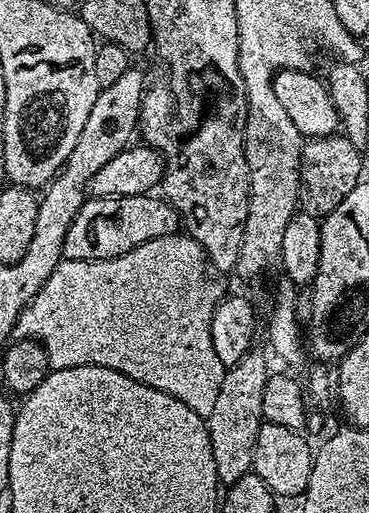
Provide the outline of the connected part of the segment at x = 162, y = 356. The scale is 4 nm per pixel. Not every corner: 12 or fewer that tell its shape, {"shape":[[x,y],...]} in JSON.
{"shape":[[183,232],[64,260],[19,317],[51,370],[113,368],[206,420],[225,367]]}

